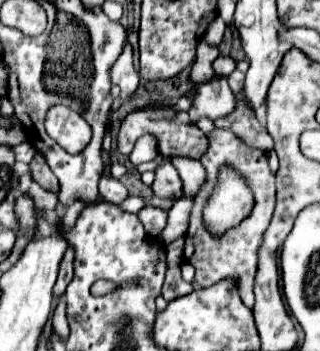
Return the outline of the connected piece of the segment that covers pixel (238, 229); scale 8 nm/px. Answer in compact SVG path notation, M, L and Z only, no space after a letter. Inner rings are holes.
M215 130L215 132L209 134L209 150L201 158L201 164L207 170L207 182L203 184L201 192L197 194L195 206L191 210L191 220L189 220L189 228L187 228L187 234L185 234L185 260L189 260L195 266L195 282L201 288L207 288L211 284L217 284L221 278L227 278L229 276L229 264L245 264L243 272L241 272L241 278L239 278L239 294L241 294L243 304L253 308L253 304L255 304L253 280L255 280L255 274L257 274L257 260L259 260L257 252L263 244L265 230L267 230L267 226L271 222L271 216L273 216L273 210L275 210L275 176L271 174L271 170L267 166L267 154L263 150L245 146L229 130ZM225 166L237 170L243 176L243 180L249 184L249 188L253 192L255 204L253 204L249 216L245 220L241 220L241 224L229 228L221 236L213 236L203 222L203 206L205 206L205 200L209 200L213 188L217 186L219 170L225 168Z

